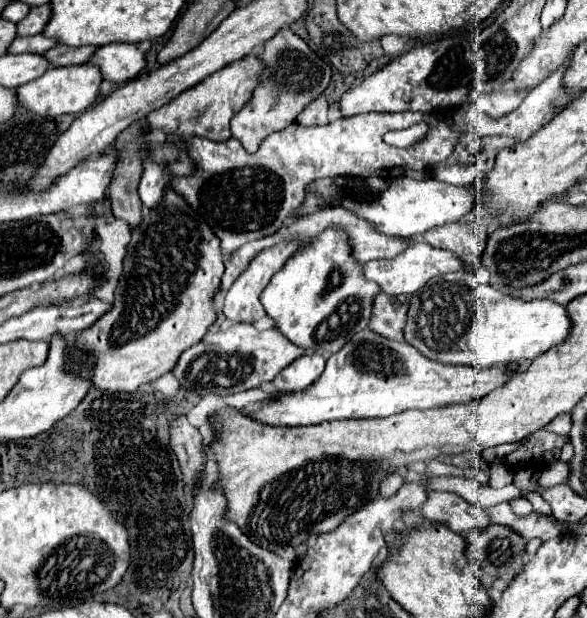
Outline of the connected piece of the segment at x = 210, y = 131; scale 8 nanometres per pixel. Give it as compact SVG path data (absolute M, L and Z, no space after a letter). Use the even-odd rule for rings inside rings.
M247 55L241 61L231 63L229 67L223 67L221 71L209 75L203 83L191 87L189 91L183 91L183 95L175 97L161 109L147 115L147 129L163 129L167 135L177 137L191 137L199 135L211 141L225 141L231 137L229 121L231 117L251 99L251 93L257 85L259 71L263 69L261 61L255 55Z

